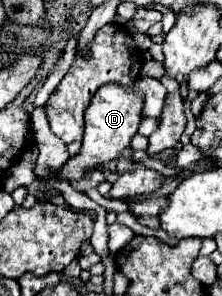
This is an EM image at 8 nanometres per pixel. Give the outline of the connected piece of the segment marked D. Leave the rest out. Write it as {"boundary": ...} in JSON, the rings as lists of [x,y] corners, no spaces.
{"boundary":[[[119,82],[103,84],[95,92],[95,96],[91,98],[91,104],[85,110],[85,138],[81,144],[81,152],[79,156],[67,160],[61,176],[81,178],[81,174],[93,170],[95,164],[115,160],[129,146],[133,134],[137,132],[141,122],[141,110],[143,110],[143,100],[133,92],[133,86],[123,86]]]}

